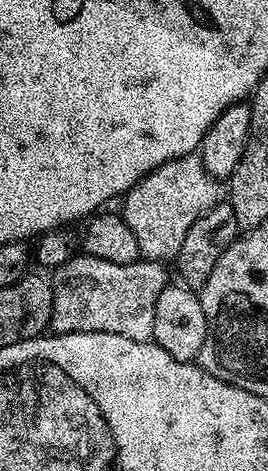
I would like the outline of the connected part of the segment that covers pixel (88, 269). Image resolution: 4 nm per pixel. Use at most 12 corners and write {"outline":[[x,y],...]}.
{"outline":[[71,256],[50,329],[148,341],[167,266]]}

